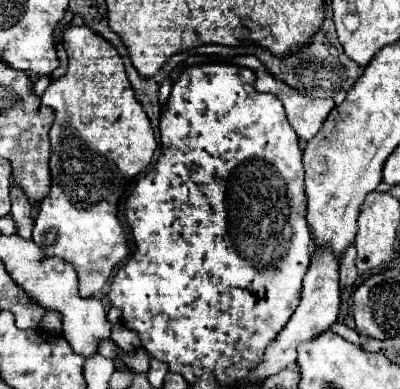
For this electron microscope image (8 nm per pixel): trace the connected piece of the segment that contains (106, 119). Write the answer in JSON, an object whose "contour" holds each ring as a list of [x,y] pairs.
{"contour":[[[84,25],[66,29],[64,47],[68,53],[68,71],[58,81],[52,81],[42,95],[42,103],[54,109],[54,123],[50,129],[52,187],[40,201],[32,239],[40,243],[48,257],[62,257],[72,263],[80,279],[80,295],[92,297],[104,287],[112,269],[130,255],[128,237],[118,219],[118,203],[124,195],[124,183],[130,183],[152,163],[158,145],[150,121],[126,79],[124,63],[116,47]]]}

